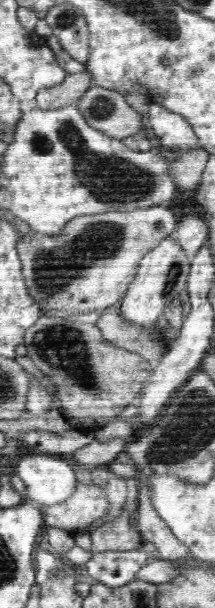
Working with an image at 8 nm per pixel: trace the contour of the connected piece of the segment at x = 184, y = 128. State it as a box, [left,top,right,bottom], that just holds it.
[149,100,199,148]

